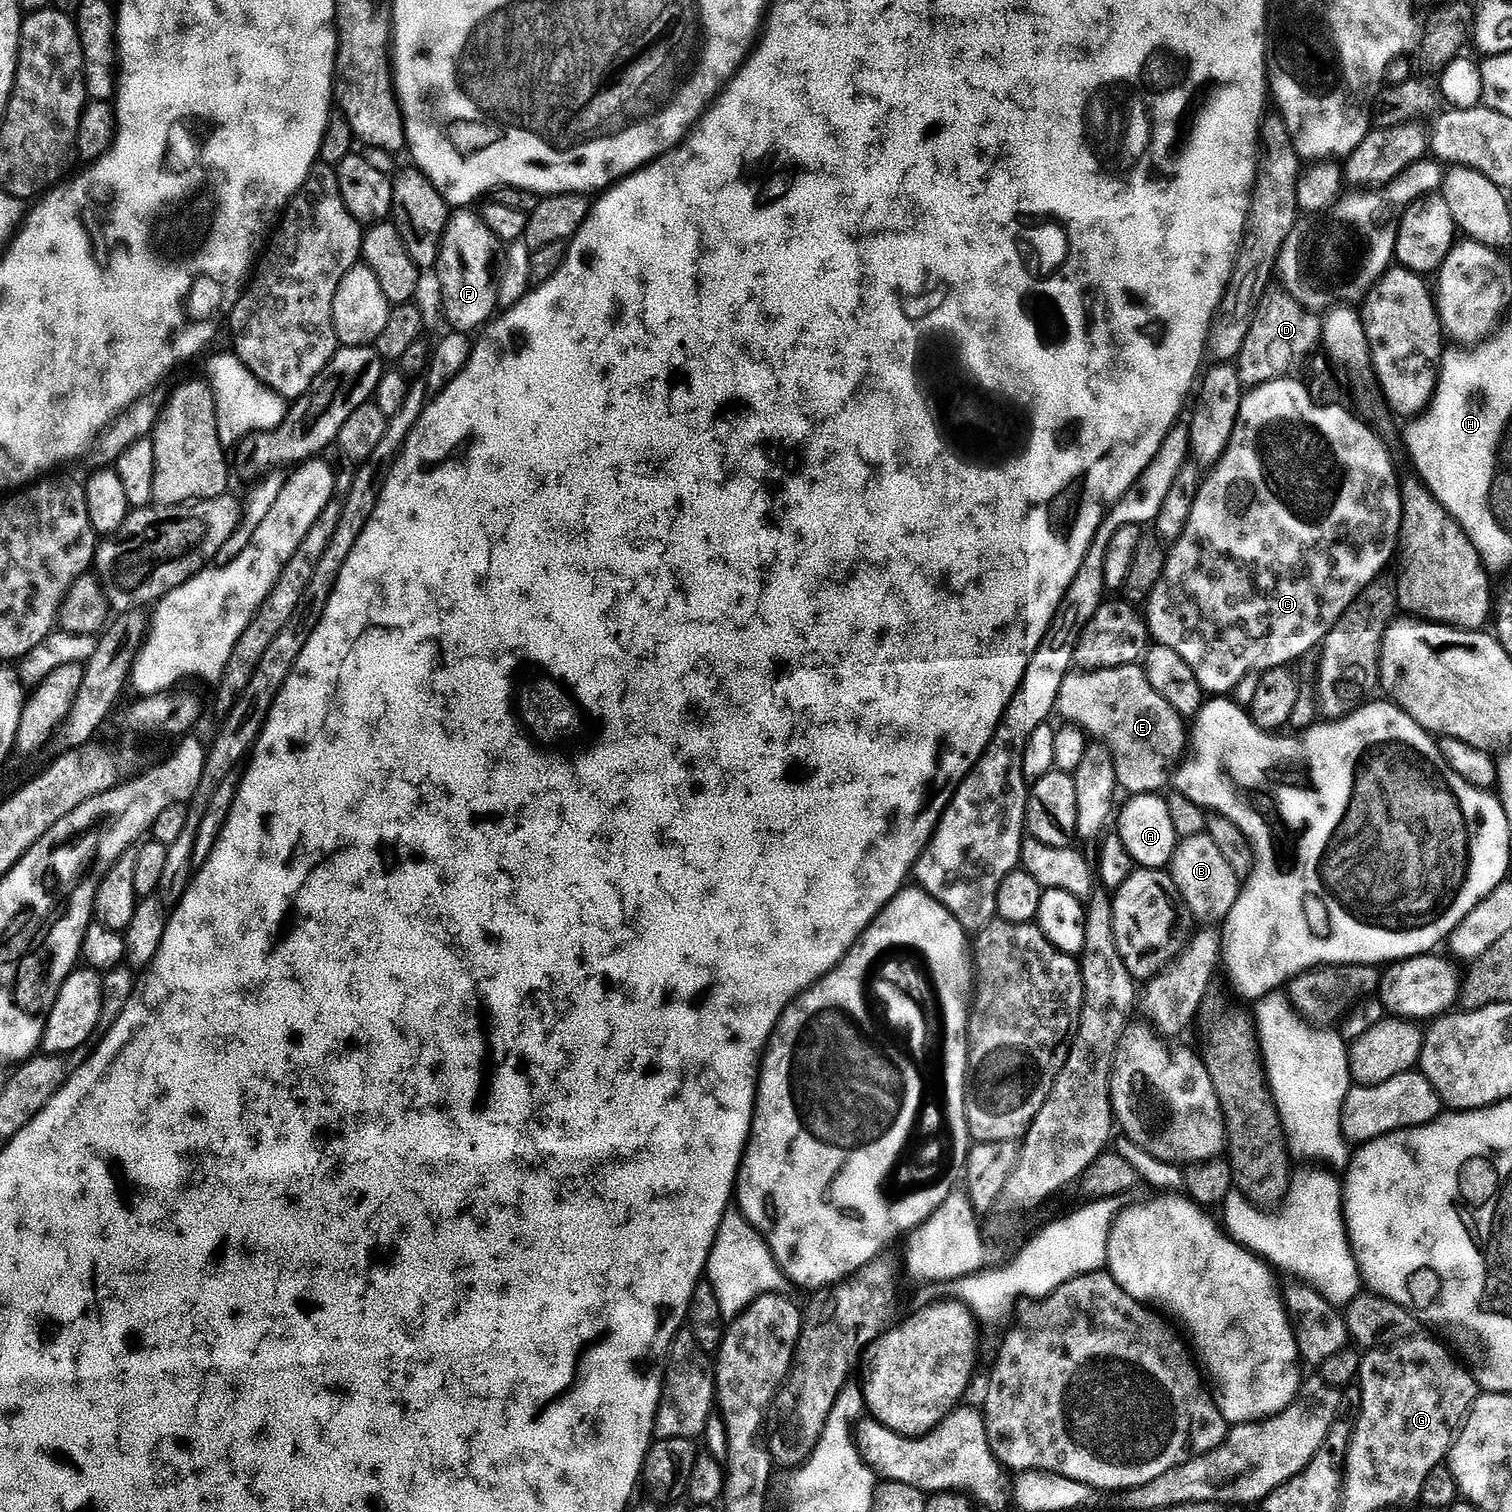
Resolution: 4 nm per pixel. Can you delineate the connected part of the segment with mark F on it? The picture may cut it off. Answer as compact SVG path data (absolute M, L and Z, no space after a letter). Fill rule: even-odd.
M456 210L449 215L434 275L440 279L440 292L444 295L444 316L455 331L468 334L471 328L483 329L493 319L498 308L496 259L500 251L500 240L477 213L475 216L472 210Z

